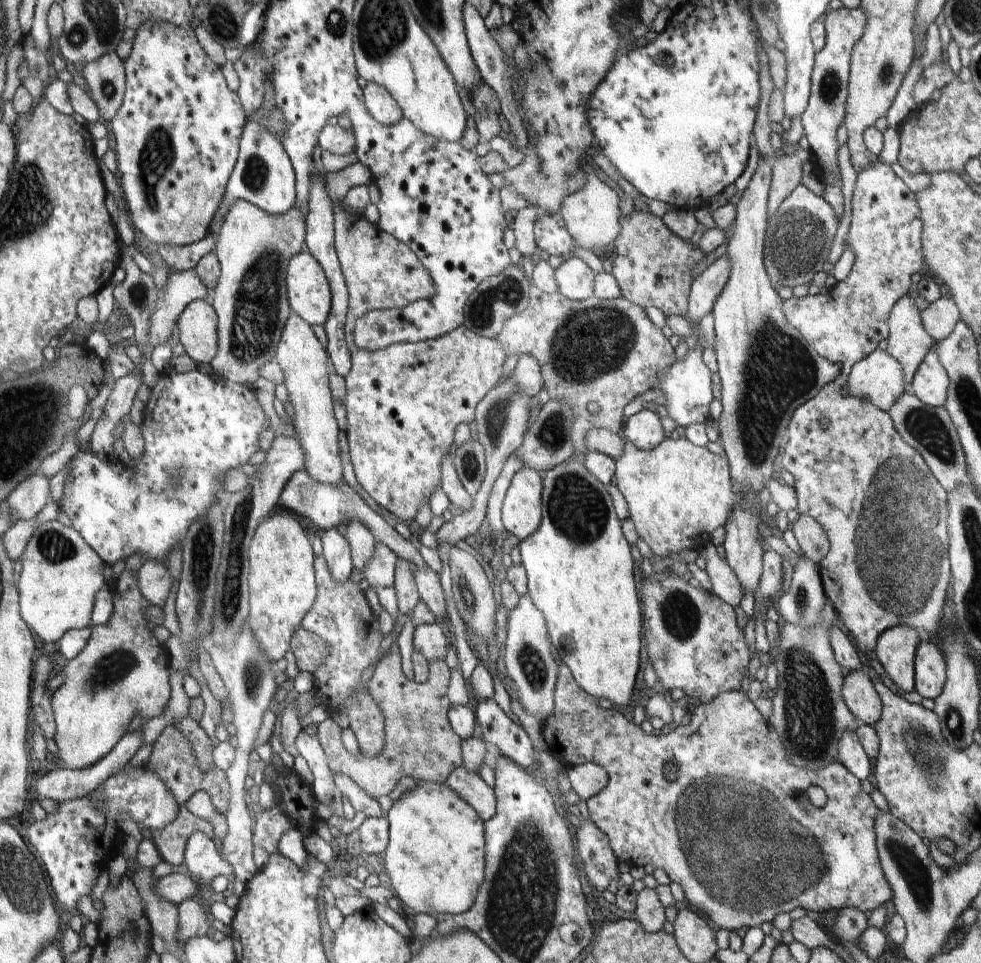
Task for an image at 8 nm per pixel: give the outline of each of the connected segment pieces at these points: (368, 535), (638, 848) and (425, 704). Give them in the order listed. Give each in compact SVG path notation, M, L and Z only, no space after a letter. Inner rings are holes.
M350 520L350 522L340 522L336 526L336 530L340 532L340 536L344 536L350 544L350 554L352 557L352 566L358 570L360 576L366 584L366 566L370 564L370 560L374 558L378 540L374 538L374 534L366 528L366 524L362 520Z
M558 658L558 680L555 688L555 700L552 714L541 723L541 736L546 748L567 768L580 766L587 762L598 764L606 769L609 774L608 784L604 790L600 790L596 796L587 800L591 821L606 833L610 842L610 848L619 862L631 866L654 866L662 868L672 882L682 886L685 898L688 902L699 908L720 928L742 933L749 928L759 927L764 922L772 924L774 918L781 912L790 912L795 908L813 910L814 912L826 912L830 910L842 910L842 908L858 908L860 912L876 910L879 906L889 906L892 899L892 890L884 878L878 860L876 848L875 822L878 807L872 801L869 794L862 790L861 780L854 774L850 774L847 768L840 762L830 762L818 772L814 770L802 770L796 768L784 752L782 740L778 733L770 726L769 720L756 709L754 703L742 689L738 692L722 692L708 704L698 704L691 712L691 721L688 725L679 725L669 734L660 735L657 732L647 735L640 725L628 721L622 713L614 708L606 710L600 704L600 700L584 692L570 669ZM810 786L820 786L825 791L828 802L824 808L816 808L807 803L806 790Z
M402 558L396 560L395 582L398 618L394 618L391 637L395 642L384 658L378 662L368 683L368 692L374 702L380 706L384 714L384 746L378 756L368 758L360 751L360 756L352 756L341 742L342 728L332 721L331 717L318 725L316 736L320 742L333 774L350 776L364 792L373 799L388 796L404 776L414 780L446 784L446 779L454 768L462 767L462 739L448 722L448 687L450 686L451 670L445 660L429 662L429 677L426 684L406 679L402 671L402 656L396 638L406 623L406 615L412 616L419 600L419 592L410 572L410 564Z

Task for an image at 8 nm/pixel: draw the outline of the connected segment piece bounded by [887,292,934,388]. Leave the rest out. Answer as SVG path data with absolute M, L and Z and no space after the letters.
M911 292L897 300L888 317L887 352L898 360L908 388L926 353L934 345L933 338L922 326L920 310L914 299L915 295Z

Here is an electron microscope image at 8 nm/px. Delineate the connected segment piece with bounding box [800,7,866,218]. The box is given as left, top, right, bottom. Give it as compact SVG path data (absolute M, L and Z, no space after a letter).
M846 7L826 11L822 21L825 26L825 45L822 50L815 52L814 68L811 76L811 93L808 106L800 116L805 135L809 142L809 150L816 156L814 162L818 177L822 177L822 168L828 168L834 176L832 184L824 183L822 198L834 208L837 218L844 212L844 194L842 193L842 176L838 170L836 152L838 152L838 138L836 130L842 124L845 116L848 98L849 72L851 56L856 42L862 38L866 28L866 14L862 8L848 10Z

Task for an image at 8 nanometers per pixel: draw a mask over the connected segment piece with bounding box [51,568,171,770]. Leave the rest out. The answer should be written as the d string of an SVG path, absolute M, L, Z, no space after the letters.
M126 568L111 583L114 597L112 618L108 620L108 625L91 625L88 644L76 658L69 660L64 666L64 683L53 692L51 705L56 726L56 736L53 739L58 746L57 765L66 769L80 770L92 766L118 744L136 714L141 716L142 721L160 718L170 700L168 650L164 643L154 636L152 624L145 618L150 602L142 596L137 576L136 570Z

